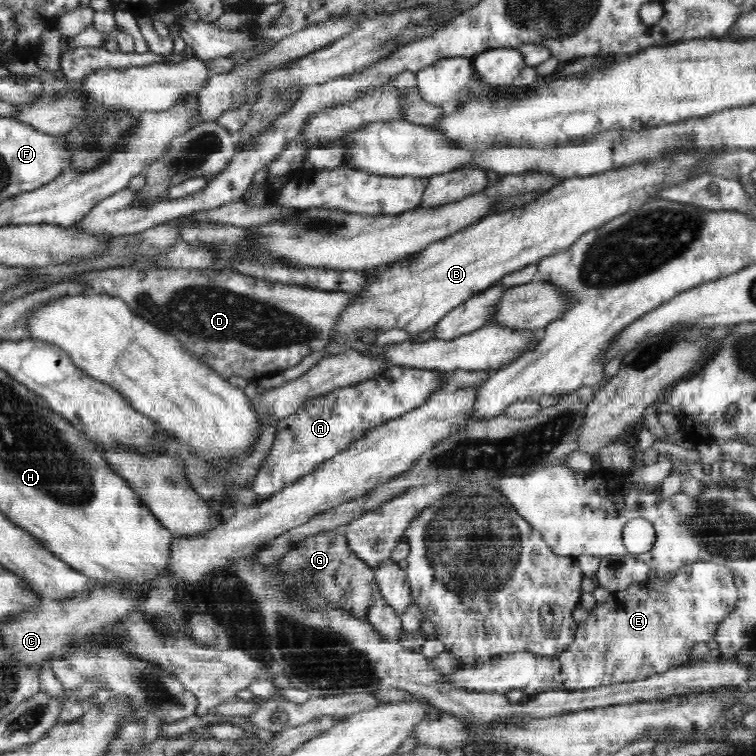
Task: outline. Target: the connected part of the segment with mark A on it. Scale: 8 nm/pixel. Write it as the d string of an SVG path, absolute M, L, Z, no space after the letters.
M390 365L382 375L373 379L309 397L294 414L277 422L272 448L258 467L256 476L251 480L251 491L256 496L267 498L291 482L315 471L322 462L348 448L348 445L355 440L360 440L360 437L371 428L418 408L436 392L436 388L440 388L439 376L440 373L428 369Z

